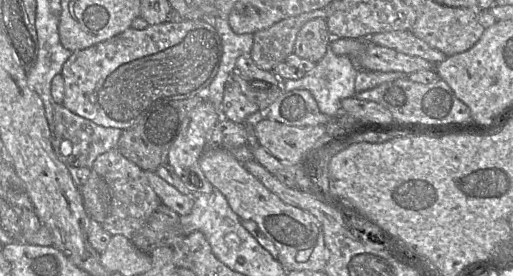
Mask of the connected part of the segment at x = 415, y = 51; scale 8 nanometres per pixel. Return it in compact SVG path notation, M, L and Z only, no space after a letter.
M410 30L382 32L368 37L368 40L375 45L391 48L409 56L418 56L434 64L439 64L447 57L416 37Z

